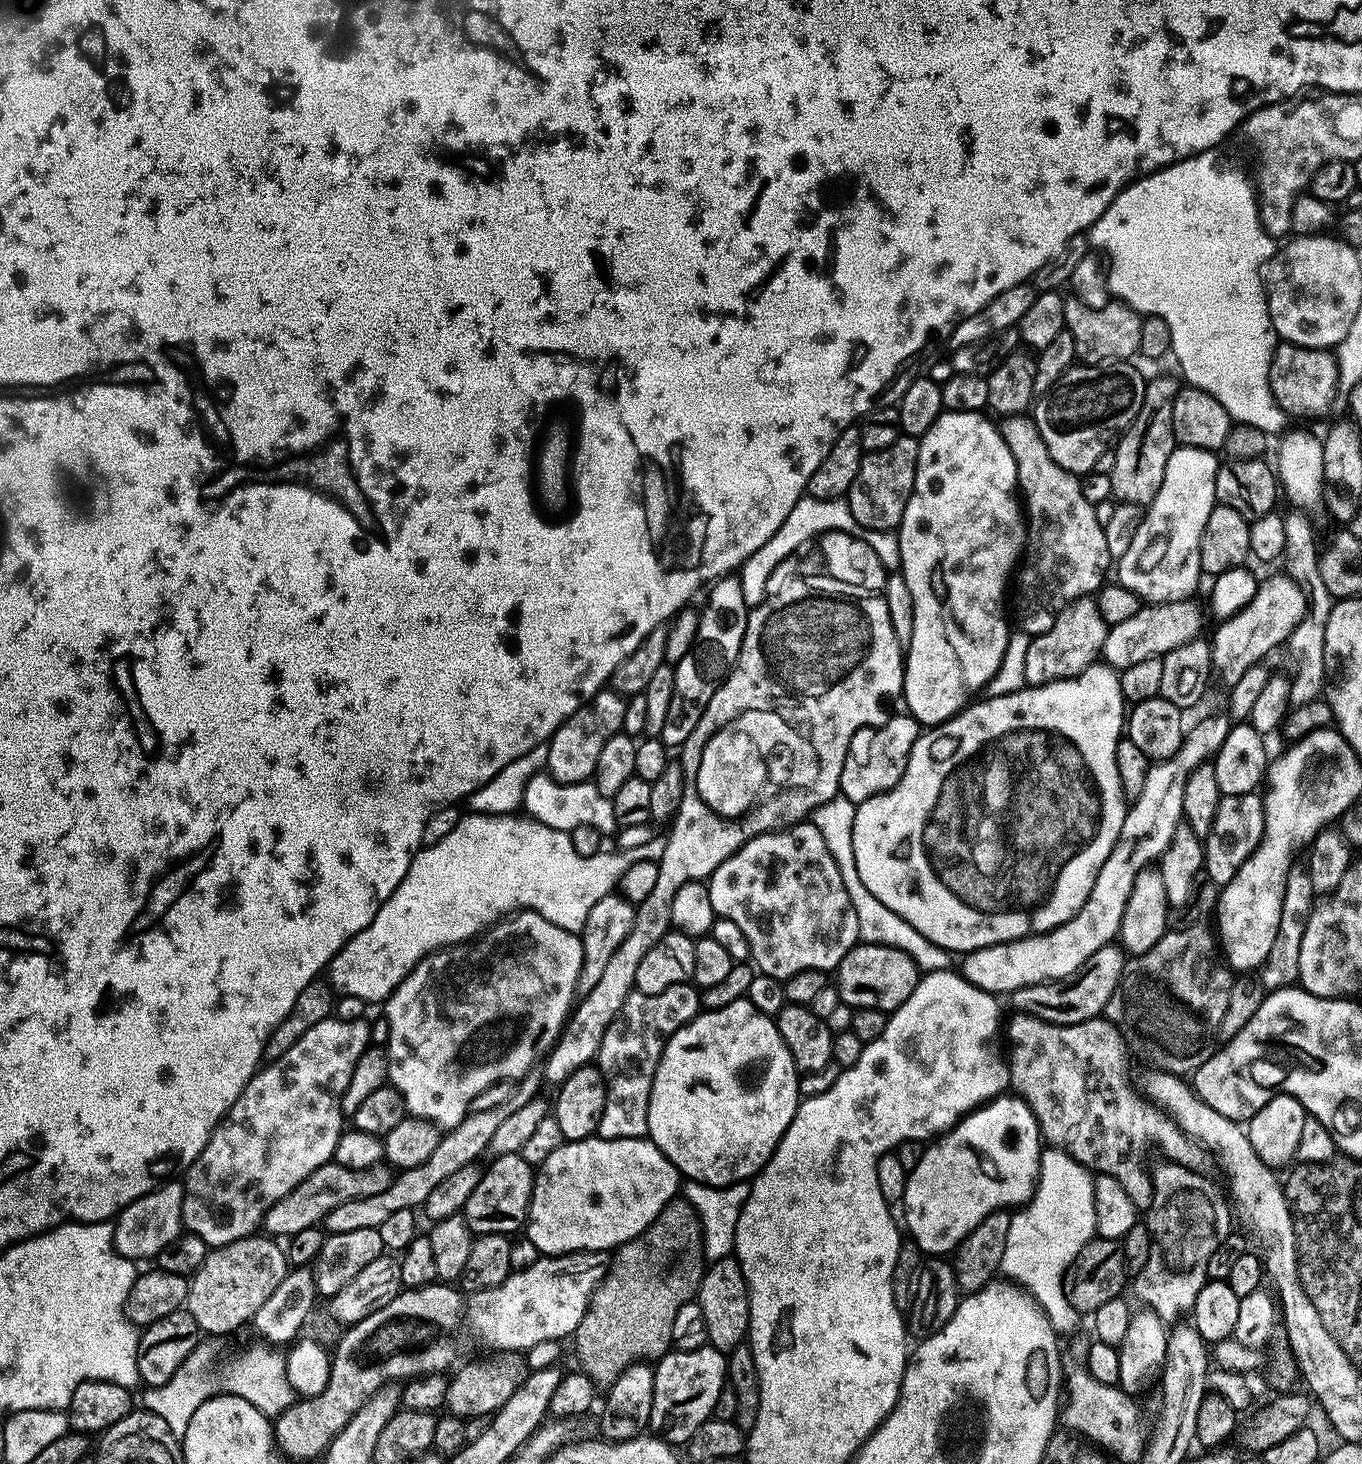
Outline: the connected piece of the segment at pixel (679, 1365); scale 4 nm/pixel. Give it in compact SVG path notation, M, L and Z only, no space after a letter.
M705 1346L698 1350L670 1350L654 1364L654 1402L648 1428L673 1446L687 1445L689 1438L707 1420L713 1419L714 1402L726 1386L728 1362L725 1353Z

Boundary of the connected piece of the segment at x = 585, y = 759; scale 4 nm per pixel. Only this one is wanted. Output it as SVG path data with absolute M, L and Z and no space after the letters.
M595 692L588 703L582 705L574 714L570 714L570 718L562 722L562 726L558 726L558 730L548 741L547 775L560 784L582 784L591 781L596 774L602 746L606 746L610 737L621 735L622 718L626 718L627 705L627 699L619 692Z

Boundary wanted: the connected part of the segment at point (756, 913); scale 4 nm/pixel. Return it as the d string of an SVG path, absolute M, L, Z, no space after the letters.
M797 822L781 829L781 832L753 835L722 866L712 871L706 883L710 906L714 906L717 917L735 922L742 934L746 934L755 967L783 982L802 970L835 970L860 940L860 931L858 914L854 914L850 894L846 894L846 882L842 882L830 850L822 842L822 834L810 822Z

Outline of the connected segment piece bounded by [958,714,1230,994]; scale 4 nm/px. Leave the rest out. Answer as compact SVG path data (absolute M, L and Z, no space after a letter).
M1227 715L1208 716L1187 729L1182 746L1169 760L1153 763L1149 767L1146 786L1142 786L1142 794L1138 794L1138 798L1131 801L1125 811L1124 821L1116 834L1114 850L1108 852L1106 862L1102 862L1098 874L1092 877L1090 894L1084 899L1084 905L1076 910L1074 918L1048 932L1037 932L1020 940L967 953L961 959L964 961L958 965L964 979L993 994L1011 994L1031 984L1066 978L1074 974L1074 970L1078 970L1082 962L1094 954L1094 950L1102 950L1102 946L1113 943L1120 934L1122 910L1126 910L1126 898L1130 898L1134 878L1138 878L1143 868L1159 861L1166 846L1170 846L1174 830L1182 822L1182 794L1186 790L1186 778L1198 765L1215 757L1229 727Z

